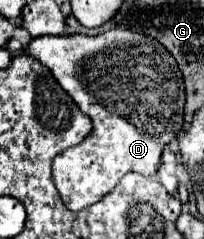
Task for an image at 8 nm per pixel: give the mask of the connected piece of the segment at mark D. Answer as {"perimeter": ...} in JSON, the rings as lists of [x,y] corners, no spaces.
{"perimeter":[[[112,28],[98,36],[40,36],[26,46],[26,52],[50,68],[60,86],[70,94],[78,108],[92,118],[94,124],[92,134],[82,144],[72,146],[54,158],[52,174],[66,208],[78,212],[92,206],[102,196],[106,196],[130,170],[156,178],[164,146],[172,142],[182,130],[186,104],[186,88],[180,68],[174,56],[158,40],[124,28]]]}

